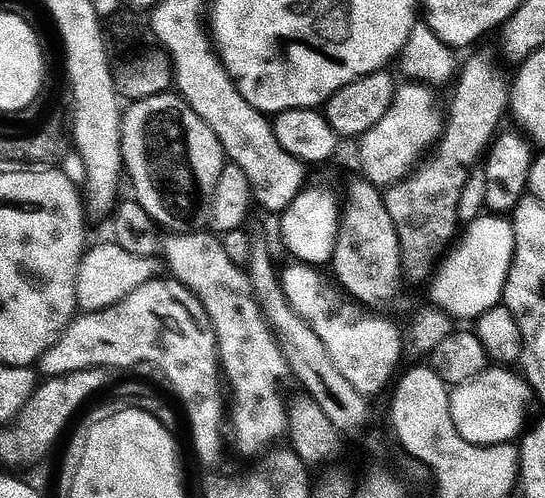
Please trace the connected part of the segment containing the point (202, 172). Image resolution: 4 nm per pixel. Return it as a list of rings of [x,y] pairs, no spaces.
[[[167,92],[148,96],[138,101],[131,101],[125,107],[122,115],[122,165],[124,167],[124,174],[128,180],[130,177],[130,182],[134,185],[133,200],[138,202],[140,207],[148,212],[151,220],[163,231],[170,234],[193,234],[207,229],[210,220],[210,201],[216,192],[216,186],[220,181],[220,174],[224,172],[227,163],[226,149],[220,144],[216,132],[212,132],[212,128],[208,128],[208,124],[204,124],[204,120],[200,120],[200,116],[196,116],[196,112],[192,112],[192,108],[186,104],[183,98],[179,98],[177,93]]]

